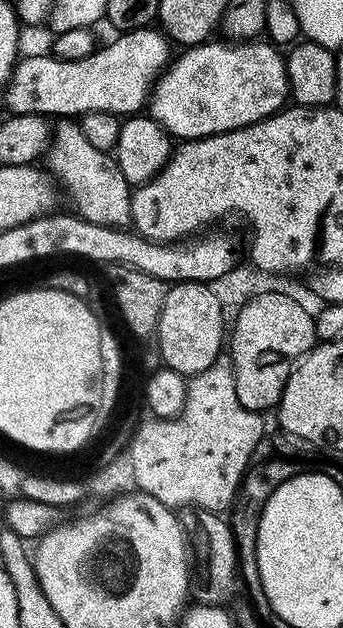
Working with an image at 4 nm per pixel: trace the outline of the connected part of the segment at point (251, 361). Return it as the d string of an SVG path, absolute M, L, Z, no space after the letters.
M259 294L259 298L251 298L251 302L247 302L243 310L239 310L236 320L231 324L231 344L233 340L231 357L239 402L247 410L265 414L268 408L273 410L280 405L281 395L286 382L289 381L289 375L305 353L314 347L317 340L314 319L311 314L304 312L303 306L295 303L293 296L287 294Z

